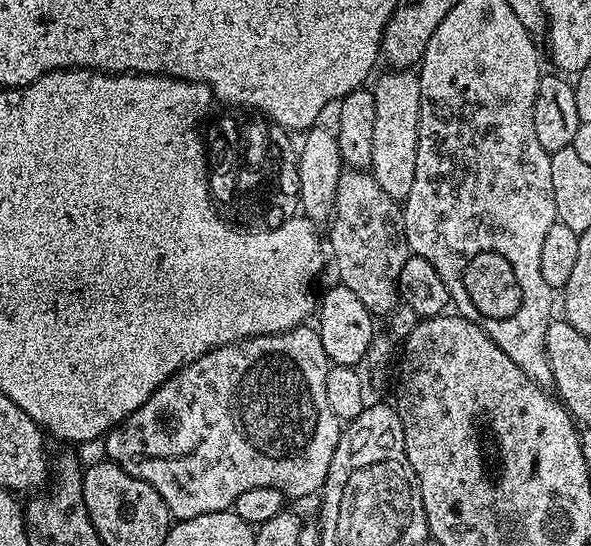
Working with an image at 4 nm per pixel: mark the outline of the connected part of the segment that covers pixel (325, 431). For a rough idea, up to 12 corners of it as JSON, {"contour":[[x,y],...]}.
{"contour":[[319,329],[219,346],[103,439],[176,520],[323,491]]}

